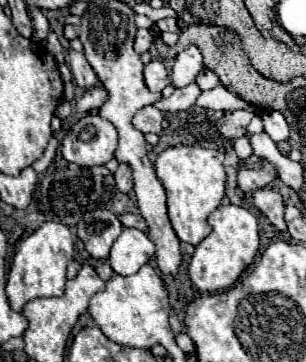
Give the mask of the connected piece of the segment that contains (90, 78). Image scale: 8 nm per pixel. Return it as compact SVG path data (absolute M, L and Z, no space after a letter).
M67 47L67 57L69 57L69 69L73 73L73 79L79 87L89 89L97 85L97 75L93 75L93 69L89 67L85 55L81 51L75 51L71 47Z

